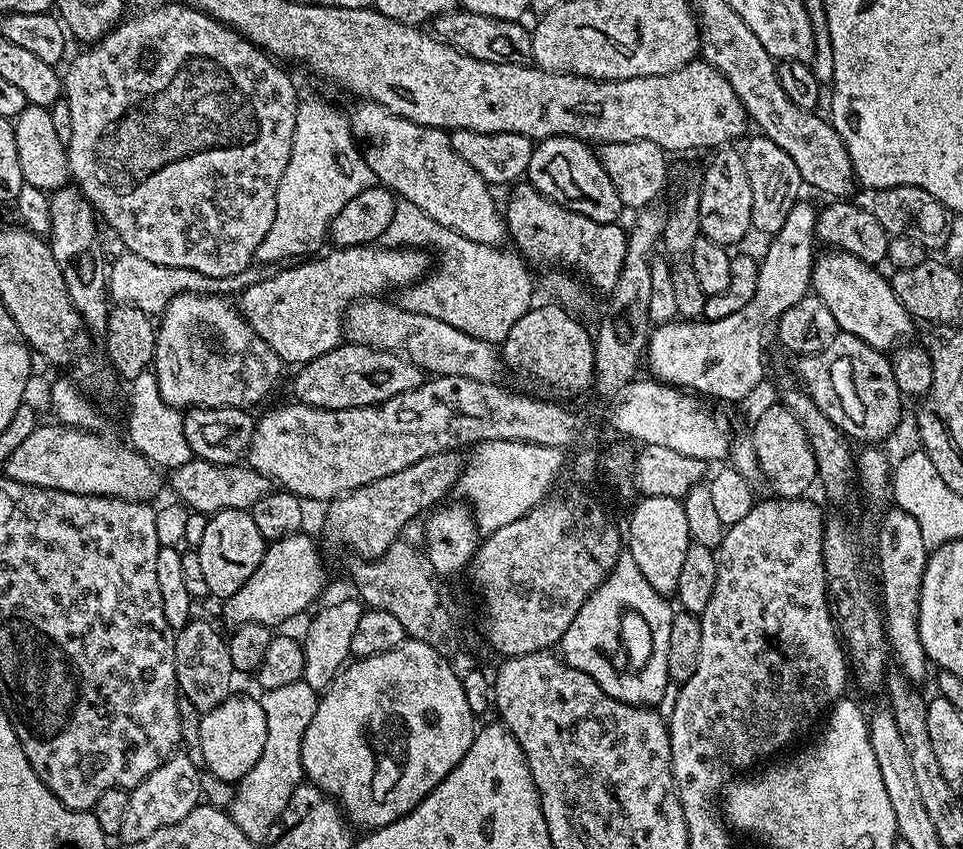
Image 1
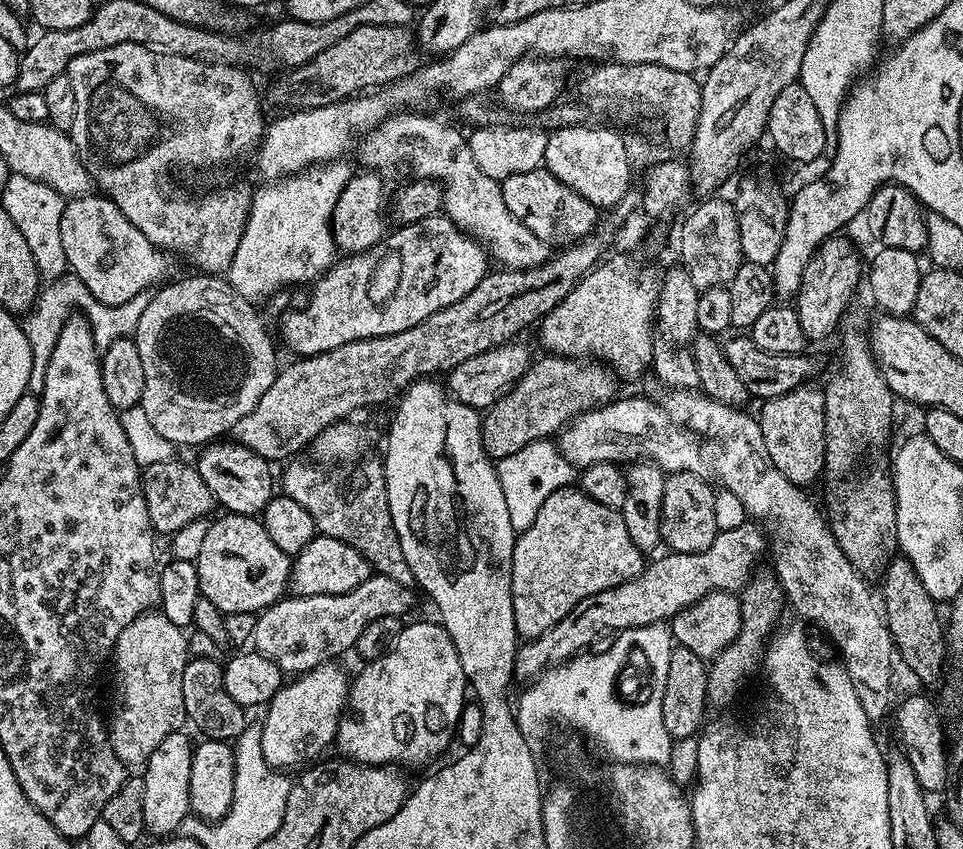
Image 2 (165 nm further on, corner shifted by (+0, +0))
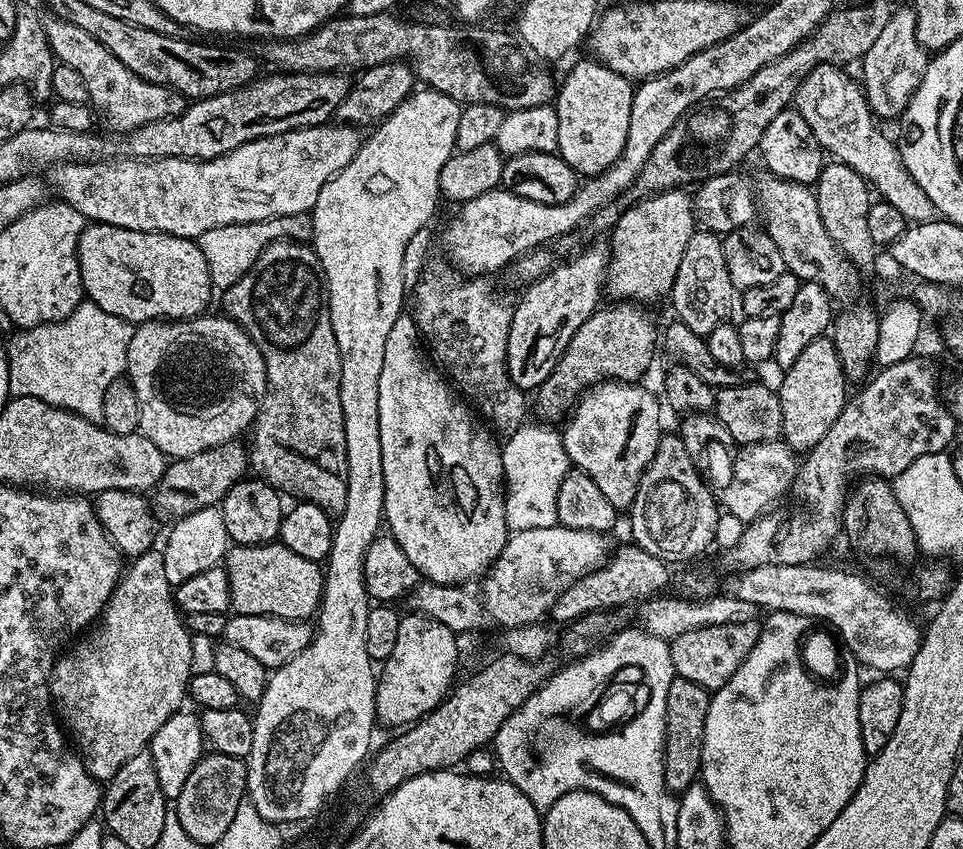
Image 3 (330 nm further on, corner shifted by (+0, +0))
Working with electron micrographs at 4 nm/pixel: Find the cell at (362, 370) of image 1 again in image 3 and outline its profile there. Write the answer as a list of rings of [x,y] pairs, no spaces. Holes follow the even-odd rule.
[[[607,243],[592,244],[573,260],[557,263],[545,276],[523,289],[520,301],[515,301],[512,310],[508,335],[508,376],[514,386],[535,390],[550,378],[578,326],[582,326],[582,322],[586,322],[601,303],[600,292],[602,296],[606,288],[609,259]]]

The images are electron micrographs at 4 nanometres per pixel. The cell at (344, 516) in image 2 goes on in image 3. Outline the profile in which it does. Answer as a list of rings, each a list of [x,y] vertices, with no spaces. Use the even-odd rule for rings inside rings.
[[[273,240],[234,286],[223,289],[222,296],[223,311],[250,334],[266,366],[266,390],[260,400],[260,412],[250,429],[252,444],[248,448],[248,462],[251,471],[281,493],[293,492],[296,498],[316,504],[329,514],[340,513],[346,506],[348,485],[346,426],[340,401],[340,351],[334,338],[334,326],[330,326],[328,285],[316,249],[298,240]]]

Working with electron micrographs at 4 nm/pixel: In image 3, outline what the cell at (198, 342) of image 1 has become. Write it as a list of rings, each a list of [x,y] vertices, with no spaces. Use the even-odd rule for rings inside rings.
[[[227,314],[212,315],[191,316],[188,320],[147,320],[144,324],[135,325],[130,338],[126,379],[134,386],[134,394],[138,394],[139,433],[150,438],[150,442],[154,442],[154,446],[158,446],[158,450],[168,458],[183,458],[202,454],[202,450],[210,450],[214,446],[233,443],[240,438],[243,432],[245,435],[251,429],[253,420],[260,412],[260,400],[266,390],[266,366],[262,354],[250,338],[250,334],[246,334],[246,330],[240,324],[234,323]]]

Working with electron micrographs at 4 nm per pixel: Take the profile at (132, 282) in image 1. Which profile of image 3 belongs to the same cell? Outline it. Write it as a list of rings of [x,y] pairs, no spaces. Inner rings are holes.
[[[87,298],[81,300],[80,305],[64,320],[13,331],[12,341],[7,341],[6,344],[9,397],[38,398],[47,404],[70,410],[90,422],[103,425],[102,398],[106,398],[106,386],[125,375],[133,331],[134,326],[130,321],[114,314],[106,314],[106,310]]]

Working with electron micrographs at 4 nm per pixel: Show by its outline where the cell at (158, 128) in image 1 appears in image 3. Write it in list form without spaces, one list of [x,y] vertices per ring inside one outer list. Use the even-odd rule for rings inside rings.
[[[55,18],[45,19],[44,29],[46,38],[52,47],[53,57],[59,63],[78,70],[82,82],[86,82],[88,104],[99,119],[100,116],[104,119],[105,126],[103,125],[103,127],[109,133],[127,134],[144,124],[153,124],[156,120],[169,120],[172,116],[179,116],[184,111],[186,98],[181,92],[176,91],[175,88],[167,88],[161,84],[138,78],[138,74],[134,74],[134,70],[128,70],[126,66],[122,66],[122,62],[118,62],[118,58],[114,58],[114,54],[110,54],[110,50],[106,50],[106,46],[102,46],[102,42],[98,42],[98,38],[90,38],[90,34],[86,34],[86,30],[82,30],[79,26],[70,26],[70,22],[62,22]]]

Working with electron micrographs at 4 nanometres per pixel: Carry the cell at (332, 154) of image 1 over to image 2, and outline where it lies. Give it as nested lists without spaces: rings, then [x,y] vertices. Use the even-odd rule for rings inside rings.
[[[339,159],[327,164],[317,164],[297,172],[295,176],[285,176],[275,182],[265,183],[265,188],[254,192],[242,240],[238,242],[234,262],[230,262],[226,273],[228,284],[234,286],[234,290],[242,294],[242,298],[259,302],[274,295],[279,288],[288,288],[291,284],[311,285],[332,267],[338,256],[338,249],[332,241],[334,206],[354,175],[353,169],[348,169],[344,163],[343,159]]]

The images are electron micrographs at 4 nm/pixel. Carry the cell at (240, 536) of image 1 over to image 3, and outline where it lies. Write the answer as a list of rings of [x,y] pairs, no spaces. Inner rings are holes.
[[[279,542],[237,544],[228,549],[226,567],[233,613],[303,621],[317,615],[320,595],[324,593],[324,572],[317,561],[302,558],[302,554],[294,554],[294,550]]]

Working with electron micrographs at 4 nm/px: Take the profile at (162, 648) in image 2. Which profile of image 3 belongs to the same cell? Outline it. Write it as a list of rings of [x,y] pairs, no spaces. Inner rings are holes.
[[[156,546],[147,548],[129,564],[132,565],[123,569],[98,623],[57,659],[48,682],[52,703],[63,727],[70,733],[86,770],[101,782],[112,780],[134,754],[145,751],[154,734],[158,734],[158,726],[181,711],[183,704],[180,703],[186,700],[188,681],[193,677],[193,633],[188,631],[185,617],[176,607],[174,585],[166,578],[163,551]]]

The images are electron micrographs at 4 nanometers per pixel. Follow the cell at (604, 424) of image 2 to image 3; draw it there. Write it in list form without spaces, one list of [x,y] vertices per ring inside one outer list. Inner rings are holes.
[[[783,439],[761,444],[745,444],[739,451],[740,453],[732,460],[731,454],[724,446],[713,446],[707,449],[702,468],[706,473],[707,483],[713,493],[718,494],[719,503],[726,511],[745,522],[751,522],[775,509],[776,503],[784,495],[786,497],[789,495],[796,480],[798,456]]]

